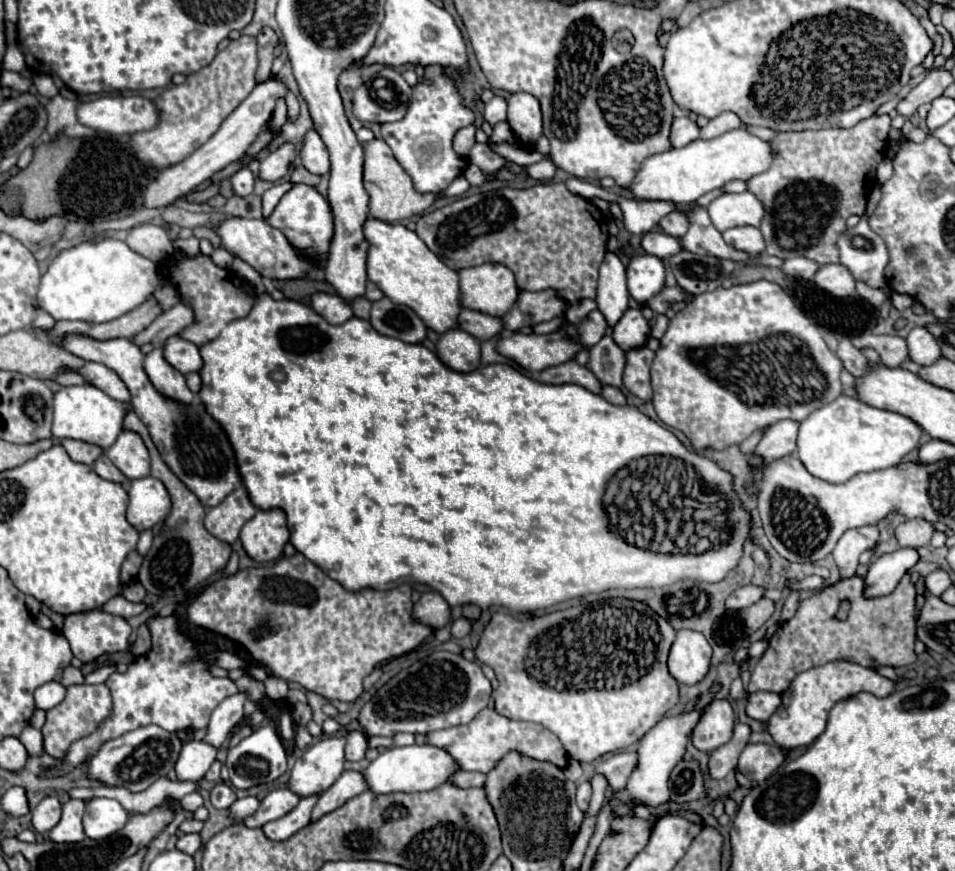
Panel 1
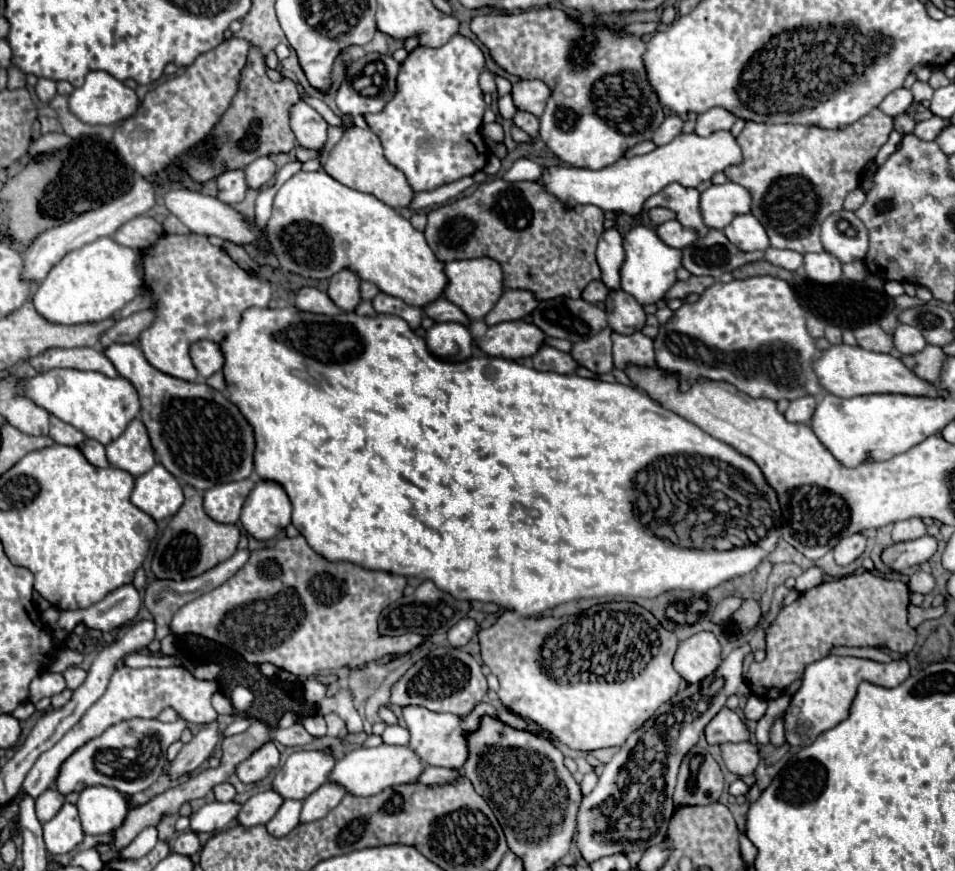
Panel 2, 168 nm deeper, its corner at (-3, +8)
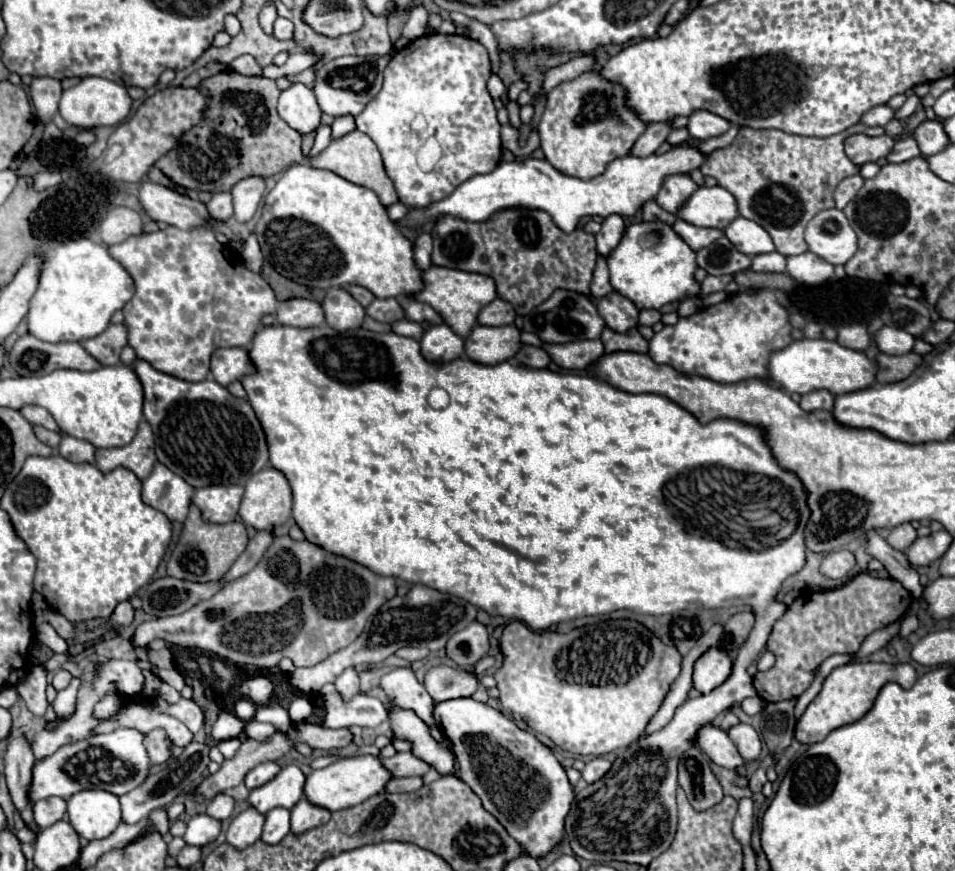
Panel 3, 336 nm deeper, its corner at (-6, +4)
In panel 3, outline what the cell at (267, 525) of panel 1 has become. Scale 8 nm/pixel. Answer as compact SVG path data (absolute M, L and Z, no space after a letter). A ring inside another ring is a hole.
M268 467L252 475L240 505L240 517L256 531L274 531L292 513L292 491L286 477Z

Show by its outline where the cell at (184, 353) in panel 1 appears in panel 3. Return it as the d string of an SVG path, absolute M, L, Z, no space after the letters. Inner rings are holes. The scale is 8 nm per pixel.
M232 347L232 349L216 349L212 353L210 373L216 379L216 383L220 383L224 387L236 379L242 379L244 375L248 375L252 371L254 371L254 367L248 359L246 349Z

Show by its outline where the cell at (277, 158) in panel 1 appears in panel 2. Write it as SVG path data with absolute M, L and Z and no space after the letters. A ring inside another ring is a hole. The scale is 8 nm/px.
M257 159L245 167L245 183L249 189L261 189L265 183L269 183L275 177L275 163L271 159Z

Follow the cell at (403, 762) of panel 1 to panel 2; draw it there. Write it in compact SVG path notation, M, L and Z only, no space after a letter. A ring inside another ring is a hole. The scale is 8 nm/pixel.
M379 745L379 747L359 747L351 753L347 753L343 759L335 763L335 767L329 773L329 781L335 785L341 785L347 793L355 797L371 797L381 793L385 787L395 787L403 783L417 781L419 773L423 771L421 759L409 751L409 747L397 747L397 745Z

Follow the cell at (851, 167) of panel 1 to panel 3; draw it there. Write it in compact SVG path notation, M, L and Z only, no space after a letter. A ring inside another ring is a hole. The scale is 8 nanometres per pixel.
M856 123L844 133L820 139L792 135L778 129L740 127L734 143L712 151L700 171L714 177L720 187L736 197L740 215L764 227L778 253L786 257L800 255L808 251L808 245L804 243L808 223L820 211L834 207L834 189L844 177L856 173L854 163L844 155L844 139L854 133L878 137L886 131L884 127L864 127L864 123Z

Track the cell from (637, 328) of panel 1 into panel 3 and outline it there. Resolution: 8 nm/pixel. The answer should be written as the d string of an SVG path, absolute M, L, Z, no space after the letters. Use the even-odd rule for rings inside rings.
M610 293L604 299L598 301L598 311L602 315L602 319L606 321L606 325L618 333L630 331L638 325L638 309L636 305L622 297L620 293Z

